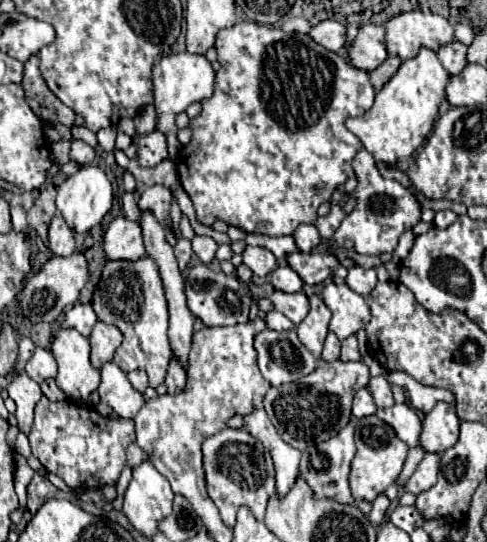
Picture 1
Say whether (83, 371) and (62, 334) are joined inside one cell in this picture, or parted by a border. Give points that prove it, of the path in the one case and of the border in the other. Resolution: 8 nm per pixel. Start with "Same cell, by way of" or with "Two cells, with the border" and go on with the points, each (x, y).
Same cell, by way of (70, 353)

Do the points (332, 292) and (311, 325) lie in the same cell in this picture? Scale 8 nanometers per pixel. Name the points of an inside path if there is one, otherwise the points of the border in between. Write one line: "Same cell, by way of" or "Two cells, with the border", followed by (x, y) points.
Two cells, with the border (319, 292), (320, 296), (323, 298), (324, 304), (327, 305), (327, 307), (331, 310), (332, 313), (331, 322), (328, 326), (328, 332)

